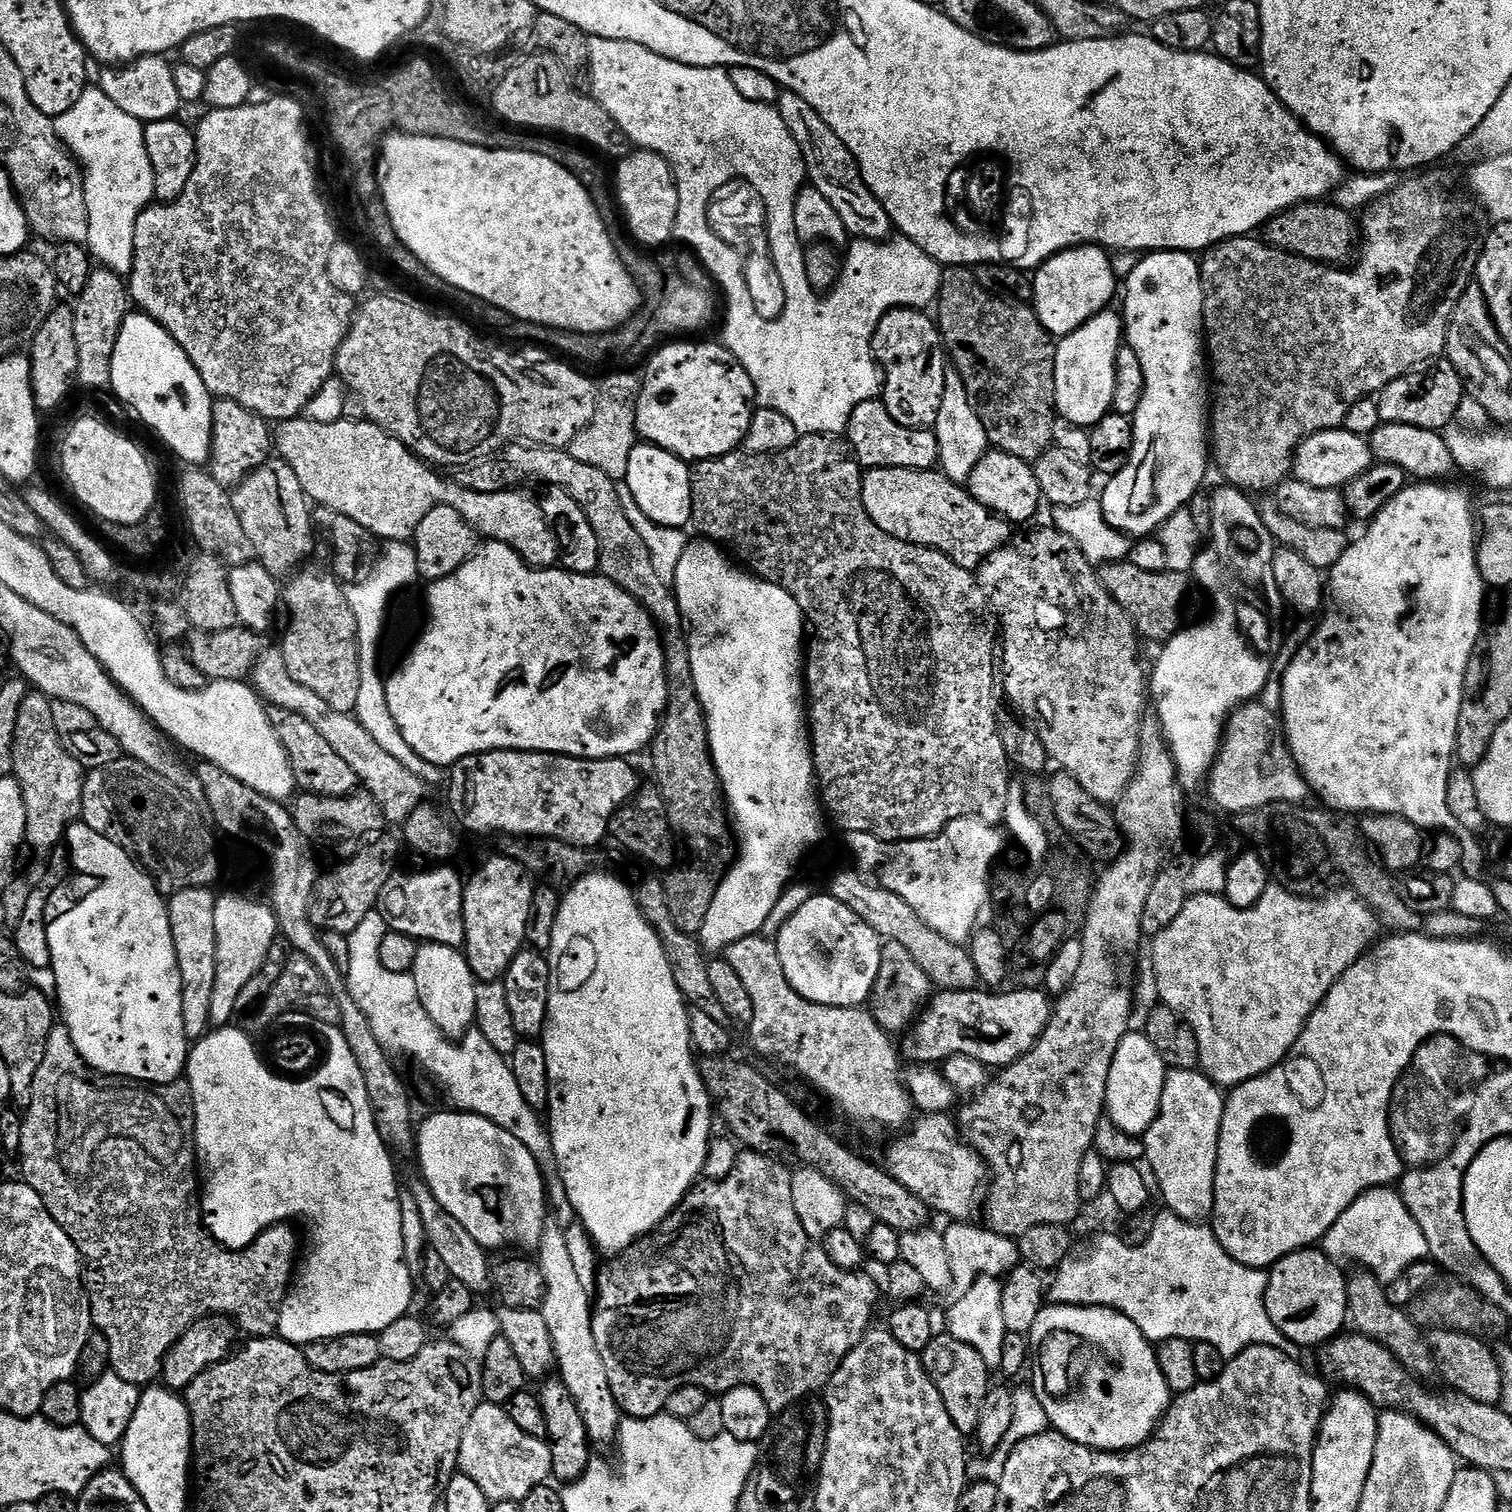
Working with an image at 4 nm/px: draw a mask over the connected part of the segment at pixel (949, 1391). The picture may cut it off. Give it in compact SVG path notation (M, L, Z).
M938 1334L932 1339L930 1346L926 1346L922 1359L929 1378L934 1386L938 1386L938 1394L942 1394L942 1402L946 1402L946 1414L950 1414L954 1426L958 1426L962 1433L975 1433L990 1389L990 1369L982 1354L978 1354L974 1346L966 1346L966 1342L955 1340L947 1334Z

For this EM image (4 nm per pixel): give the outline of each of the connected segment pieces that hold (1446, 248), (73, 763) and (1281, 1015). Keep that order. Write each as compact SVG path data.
M1420 176L1417 180L1405 179L1393 192L1368 205L1358 224L1358 236L1358 259L1349 268L1316 264L1313 260L1284 252L1281 248L1273 248L1260 238L1223 240L1221 244L1203 253L1200 260L1200 281L1204 284L1203 337L1206 341L1206 360L1210 365L1210 452L1215 467L1216 464L1220 467L1221 474L1228 479L1225 481L1231 487L1249 494L1271 493L1293 475L1294 453L1302 441L1309 440L1319 432L1341 427L1354 402L1375 397L1386 386L1390 386L1390 382L1417 371L1421 366L1431 365L1445 355L1450 314L1454 314L1458 298L1462 298L1468 285L1473 283L1476 263L1484 249L1479 218L1472 212L1464 212L1460 204L1444 204L1444 188L1438 177Z
M39 690L29 691L18 710L17 729L13 738L11 775L22 786L26 806L27 847L32 847L32 864L40 868L48 860L52 847L65 839L68 827L82 816L82 790L86 769L62 746L54 730L53 701Z
M1269 886L1266 894L1262 894L1262 898L1258 898L1258 902L1254 902L1254 906L1249 908L1234 906L1229 900L1224 899L1223 895L1189 896L1182 906L1182 914L1178 914L1178 918L1174 918L1174 922L1170 922L1170 926L1166 926L1166 930L1162 930L1162 934L1158 934L1151 941L1152 972L1156 975L1156 992L1164 999L1161 1000L1163 1007L1177 1012L1194 1030L1194 1038L1198 1038L1199 1071L1209 1076L1221 1089L1231 1090L1237 1088L1240 1083L1265 1076L1275 1064L1280 1064L1287 1058L1289 1050L1296 1044L1296 1039L1308 1025L1308 1019L1314 1014L1322 998L1326 998L1326 994L1336 985L1340 975L1350 966L1354 966L1354 962L1373 947L1377 939L1376 931L1381 931L1381 928L1380 921L1372 913L1368 903L1351 890L1332 890L1319 898L1313 898L1295 896L1279 886Z

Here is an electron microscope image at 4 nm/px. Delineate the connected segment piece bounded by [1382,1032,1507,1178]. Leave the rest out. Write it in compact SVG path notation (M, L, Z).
M1449 1032L1430 1034L1421 1041L1413 1054L1405 1060L1404 1068L1397 1073L1394 1088L1386 1102L1388 1110L1382 1117L1388 1141L1393 1144L1392 1150L1397 1154L1401 1178L1414 1170L1433 1168L1444 1161L1445 1156L1454 1150L1454 1146L1458 1146L1458 1141L1462 1134L1466 1134L1470 1122L1475 1121L1477 1111L1482 1110L1482 1094L1497 1077L1503 1076L1506 1067L1505 1063L1470 1047L1466 1041L1454 1038L1454 1034Z

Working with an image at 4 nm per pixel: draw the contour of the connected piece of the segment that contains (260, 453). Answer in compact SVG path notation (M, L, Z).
M217 399L212 405L212 459L210 471L214 482L235 490L258 466L274 456L274 432L269 421L246 410L233 400Z

